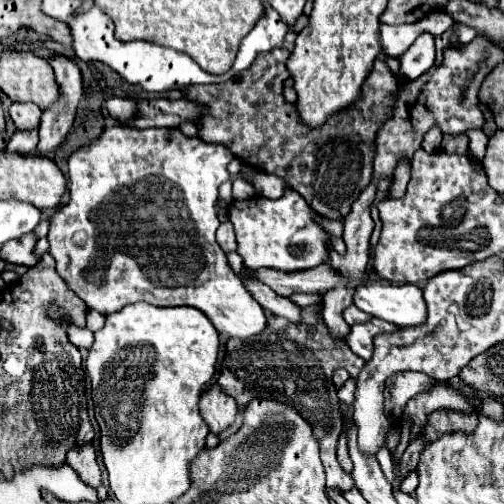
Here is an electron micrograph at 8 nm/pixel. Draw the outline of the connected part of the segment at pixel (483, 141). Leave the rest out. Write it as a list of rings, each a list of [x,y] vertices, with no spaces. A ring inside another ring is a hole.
[[[470,129],[466,132],[469,138],[469,148],[478,160],[482,160],[486,153],[488,136],[481,129]]]

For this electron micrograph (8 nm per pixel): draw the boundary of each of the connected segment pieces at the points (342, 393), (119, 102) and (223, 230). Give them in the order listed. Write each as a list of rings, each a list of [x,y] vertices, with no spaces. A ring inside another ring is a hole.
[[[348,379],[346,383],[344,383],[344,385],[337,392],[339,400],[347,405],[352,405],[355,400],[355,389],[355,379]]]
[[[112,97],[106,101],[106,107],[110,111],[110,117],[116,121],[130,121],[136,103],[130,99],[120,99],[120,97]]]
[[[230,221],[222,223],[216,231],[216,241],[218,245],[228,253],[228,251],[236,251],[236,237],[234,237],[234,227]]]

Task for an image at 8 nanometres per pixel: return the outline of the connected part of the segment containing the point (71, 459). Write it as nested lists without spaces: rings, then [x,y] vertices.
[[[90,443],[70,449],[66,463],[80,475],[80,479],[84,483],[92,485],[94,489],[100,487],[102,475],[100,475],[100,467],[98,467],[98,461],[96,461],[96,451]]]

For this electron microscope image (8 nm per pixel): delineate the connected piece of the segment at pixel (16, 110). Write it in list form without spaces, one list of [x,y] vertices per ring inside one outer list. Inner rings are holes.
[[[12,103],[10,105],[10,117],[18,131],[38,127],[40,115],[42,115],[42,111],[38,105],[32,105],[32,103]]]

